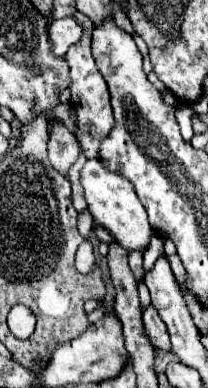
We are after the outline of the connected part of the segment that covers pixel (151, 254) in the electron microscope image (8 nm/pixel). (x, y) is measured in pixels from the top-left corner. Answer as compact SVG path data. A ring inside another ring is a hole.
M152 235L152 241L150 241L150 247L144 251L144 271L150 271L152 269L152 263L164 255L164 239L160 235Z

